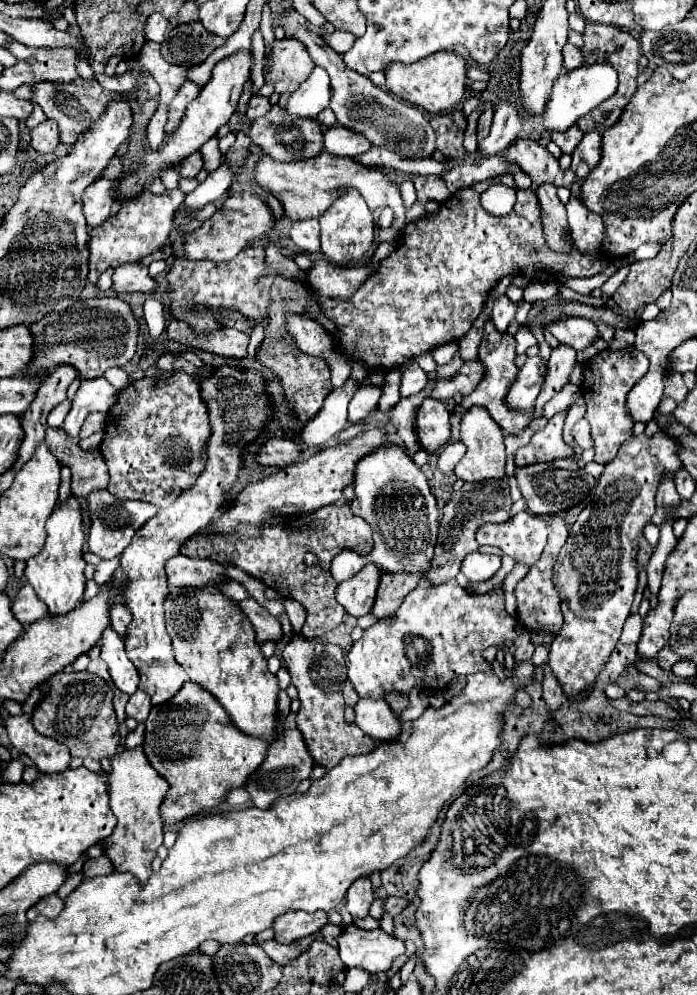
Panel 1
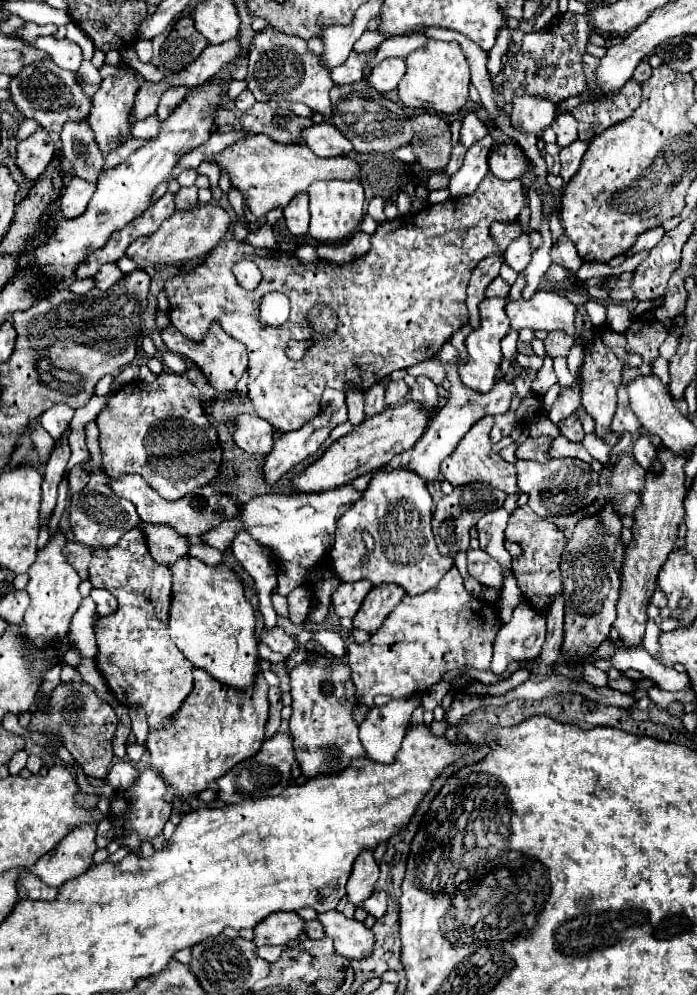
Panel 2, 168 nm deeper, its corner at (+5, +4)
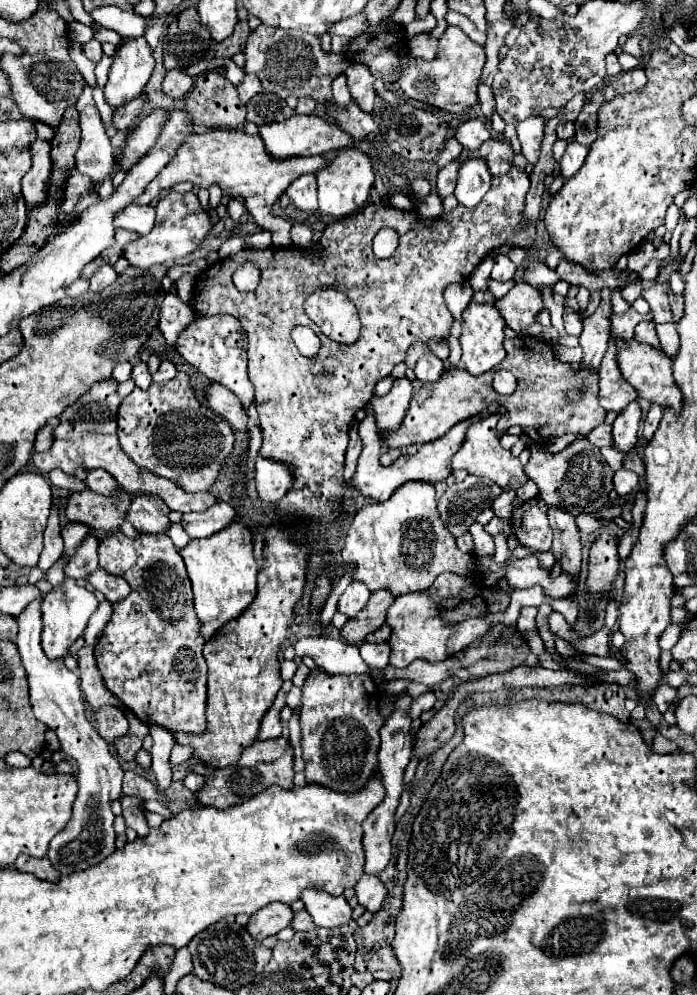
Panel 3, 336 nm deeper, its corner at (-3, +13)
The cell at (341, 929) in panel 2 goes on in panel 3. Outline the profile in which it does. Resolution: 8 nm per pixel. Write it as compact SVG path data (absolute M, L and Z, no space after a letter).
M304 889L300 901L304 903L304 909L318 927L336 927L350 923L352 909L346 903L344 895L336 897L320 889Z

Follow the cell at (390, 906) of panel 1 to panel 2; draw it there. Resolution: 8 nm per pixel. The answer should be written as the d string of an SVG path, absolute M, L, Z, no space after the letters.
M376 890L368 900L364 900L362 906L374 918L382 918L382 914L386 912L386 892L384 890Z

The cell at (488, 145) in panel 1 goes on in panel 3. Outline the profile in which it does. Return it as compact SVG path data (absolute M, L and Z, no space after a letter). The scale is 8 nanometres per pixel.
M482 159L468 161L458 169L458 183L454 197L458 199L460 205L474 209L484 199L484 193L488 193L490 181L492 175L488 173L488 167Z

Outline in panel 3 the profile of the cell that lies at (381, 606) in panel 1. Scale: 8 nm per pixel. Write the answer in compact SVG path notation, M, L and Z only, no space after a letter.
M376 591L370 595L366 607L340 629L340 635L350 645L360 645L368 633L374 633L386 621L386 609L392 605L394 597L388 591Z

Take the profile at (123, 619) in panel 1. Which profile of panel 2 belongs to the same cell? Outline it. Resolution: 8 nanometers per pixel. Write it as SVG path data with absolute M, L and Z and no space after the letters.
M92 588L90 596L96 602L96 610L98 610L100 616L110 616L110 614L114 614L118 610L118 602L116 602L116 598L108 590Z

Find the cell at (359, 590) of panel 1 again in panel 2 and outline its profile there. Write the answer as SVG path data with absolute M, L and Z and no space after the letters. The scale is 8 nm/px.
M366 578L362 582L342 582L338 586L338 590L332 594L332 608L334 608L334 612L340 618L342 616L354 618L370 590L372 590L372 582L368 582Z

